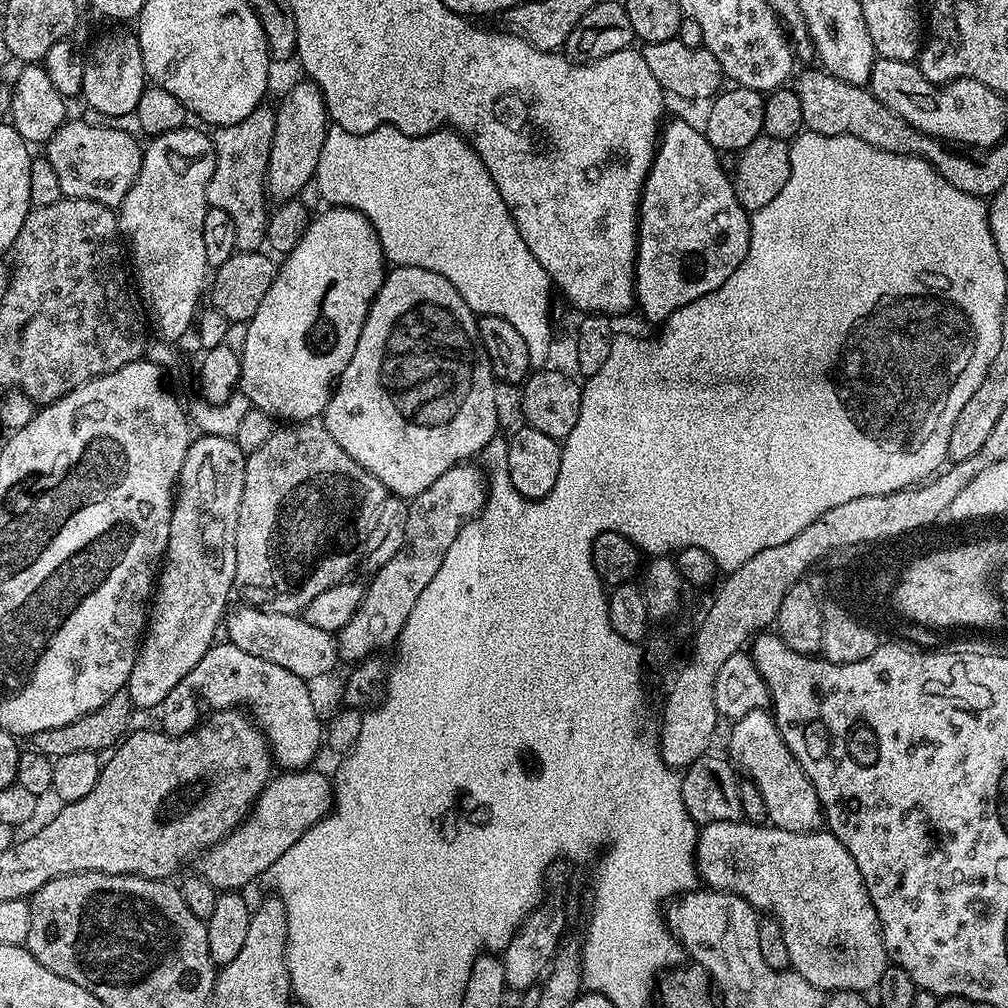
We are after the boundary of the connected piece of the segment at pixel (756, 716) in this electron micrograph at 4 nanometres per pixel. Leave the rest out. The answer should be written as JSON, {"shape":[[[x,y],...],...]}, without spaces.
{"shape":[[[767,711],[751,712],[742,719],[735,721],[731,725],[732,733],[728,736],[728,752],[731,763],[735,765],[747,779],[752,781],[754,786],[758,786],[758,791],[762,794],[762,799],[766,801],[766,814],[771,827],[790,830],[791,832],[814,832],[825,823],[824,813],[820,806],[820,799],[802,766],[794,758],[782,734],[778,730],[775,719]]]}

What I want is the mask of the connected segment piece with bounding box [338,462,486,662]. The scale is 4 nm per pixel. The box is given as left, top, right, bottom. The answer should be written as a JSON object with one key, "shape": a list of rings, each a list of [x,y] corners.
{"shape":[[[472,462],[455,464],[450,470],[446,470],[446,474],[442,474],[442,478],[437,478],[433,484],[426,486],[422,494],[411,497],[406,518],[406,538],[398,554],[394,554],[394,558],[390,558],[386,566],[382,566],[375,572],[369,579],[372,581],[367,581],[364,597],[354,618],[350,618],[350,622],[346,622],[344,629],[338,633],[341,661],[367,660],[380,654],[376,652],[382,651],[383,648],[391,649],[400,639],[400,631],[402,626],[406,626],[406,618],[410,618],[410,610],[414,610],[414,602],[418,602],[418,594],[422,594],[422,590],[430,586],[430,578],[438,574],[438,566],[442,566],[442,558],[446,558],[446,550],[450,550],[454,538],[464,529],[465,523],[473,516],[477,516],[480,509],[484,507],[486,476],[479,467],[476,469],[474,465],[475,463]]]}

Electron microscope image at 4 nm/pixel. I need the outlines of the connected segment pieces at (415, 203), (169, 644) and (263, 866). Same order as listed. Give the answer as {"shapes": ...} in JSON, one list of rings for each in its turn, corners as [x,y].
{"shapes":[[[[335,126],[329,127],[326,142],[322,142],[322,154],[318,154],[314,188],[320,191],[325,205],[360,209],[360,213],[374,226],[384,251],[385,261],[389,265],[418,266],[422,270],[434,270],[434,274],[442,274],[442,278],[450,281],[454,290],[458,290],[458,294],[462,294],[466,306],[470,306],[473,312],[505,316],[510,322],[510,326],[514,326],[514,330],[518,330],[518,334],[522,334],[522,338],[526,340],[533,365],[540,366],[545,363],[543,360],[548,356],[548,339],[552,336],[552,328],[548,325],[548,288],[550,289],[548,275],[546,270],[542,270],[538,258],[534,258],[534,254],[530,254],[526,242],[522,242],[522,234],[518,234],[518,226],[514,222],[502,194],[498,194],[498,186],[494,186],[494,178],[490,178],[490,170],[482,162],[482,158],[478,158],[478,154],[471,144],[460,135],[459,131],[441,130],[425,136],[407,136],[399,132],[397,128],[381,126],[359,136]]],[[[200,434],[189,443],[188,449],[186,450],[186,458],[182,462],[180,479],[174,489],[174,503],[172,506],[172,517],[170,518],[170,534],[168,535],[168,549],[164,551],[164,559],[158,569],[158,579],[154,585],[154,595],[150,600],[150,611],[146,616],[146,627],[140,641],[140,651],[136,653],[134,670],[130,670],[130,678],[126,685],[126,691],[132,700],[133,709],[159,709],[161,705],[163,705],[164,699],[170,694],[170,690],[174,690],[174,686],[178,686],[178,682],[182,682],[182,678],[186,678],[186,674],[190,674],[190,670],[194,670],[194,666],[198,666],[198,662],[202,662],[202,654],[206,654],[206,650],[213,645],[212,639],[214,638],[214,630],[222,624],[226,615],[226,609],[229,607],[229,605],[227,606],[228,595],[234,592],[236,582],[236,531],[238,530],[238,510],[242,506],[245,459],[246,453],[237,446],[235,439],[226,436],[205,436]]],[[[284,770],[279,774],[273,775],[266,787],[262,790],[262,794],[252,806],[248,817],[231,834],[222,842],[224,848],[224,885],[228,890],[243,889],[243,884],[251,882],[255,876],[264,876],[270,866],[274,866],[278,862],[278,858],[282,858],[282,854],[286,854],[286,850],[290,850],[290,846],[294,846],[294,842],[298,842],[298,838],[302,838],[302,834],[306,834],[306,830],[313,828],[323,816],[328,815],[332,810],[334,797],[332,795],[332,780],[324,777],[320,772],[312,772],[313,770]]]]}

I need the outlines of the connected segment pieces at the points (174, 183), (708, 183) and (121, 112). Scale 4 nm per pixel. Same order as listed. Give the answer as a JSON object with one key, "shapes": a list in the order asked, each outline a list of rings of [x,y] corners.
{"shapes":[[[[191,126],[153,136],[147,143],[142,148],[144,157],[138,170],[138,178],[134,178],[134,186],[130,186],[118,209],[120,235],[126,241],[126,252],[134,273],[135,291],[136,288],[140,291],[144,308],[148,311],[157,334],[164,340],[178,342],[197,319],[198,309],[201,307],[200,295],[203,292],[205,295],[206,281],[210,276],[206,262],[206,245],[200,240],[200,227],[206,211],[204,191],[210,182],[210,174],[214,174],[216,146],[209,133],[207,136]]],[[[669,119],[663,125],[658,140],[656,157],[648,171],[644,188],[640,192],[640,219],[636,229],[636,294],[635,303],[640,312],[655,326],[663,325],[674,310],[686,306],[692,300],[702,298],[734,270],[746,258],[750,246],[752,221],[750,213],[738,202],[733,177],[724,173],[721,153],[705,138],[703,131],[684,120]]],[[[112,32],[104,35],[95,44],[92,52],[89,51],[84,65],[81,97],[94,111],[113,120],[135,113],[138,100],[147,84],[140,43],[135,33]]]]}

